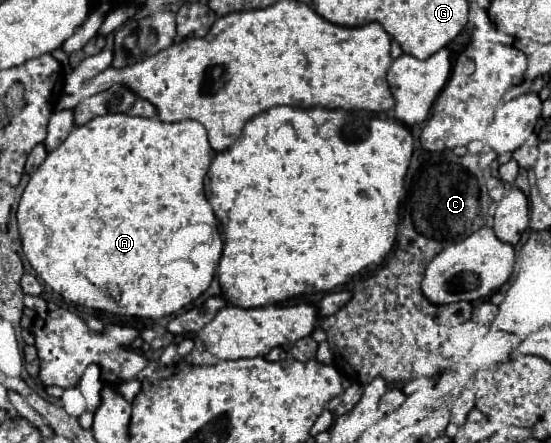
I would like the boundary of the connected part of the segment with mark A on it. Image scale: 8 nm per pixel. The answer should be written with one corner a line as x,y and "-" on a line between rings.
107,113
95,117
83,127
75,127
71,135
53,153
49,153
47,159
39,165
39,169
29,177
29,183
19,199
17,225
19,225
19,241
25,257
29,259
31,267
37,271
41,281
54,293
100,313
161,319
181,311
193,299
197,299
201,293
209,289
223,250
217,217
205,197
205,175
209,171
211,159
213,159
213,149
209,147
207,131
201,123
193,119
185,119
179,123
163,123
157,117
147,119
147,117
129,117
125,113

